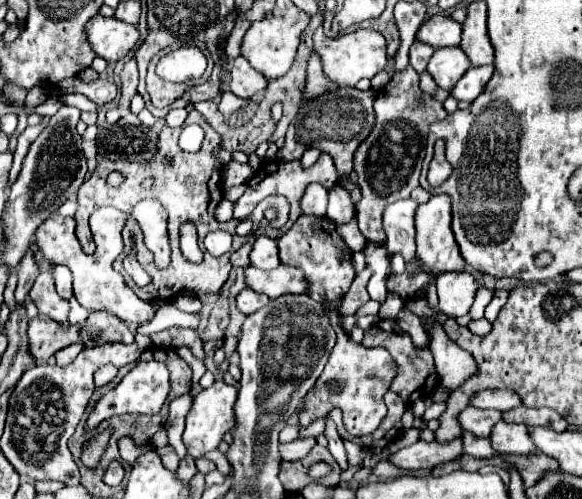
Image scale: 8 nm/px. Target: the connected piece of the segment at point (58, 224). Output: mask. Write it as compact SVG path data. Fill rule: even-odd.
M52 213L44 225L36 231L36 243L40 251L58 265L66 265L74 277L74 297L88 311L108 311L116 313L122 321L130 321L142 325L154 317L154 309L150 303L142 301L130 287L126 287L120 273L112 269L112 261L104 261L102 257L90 257L82 251L82 245L76 237L76 221L74 217L62 217L60 213Z

